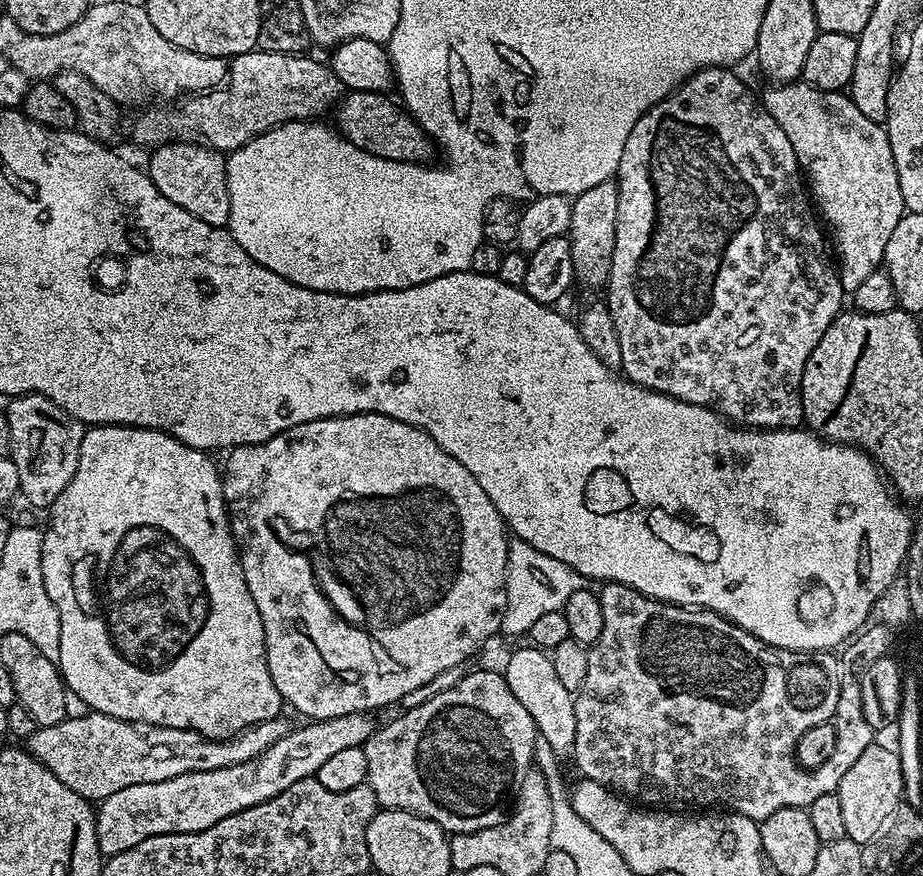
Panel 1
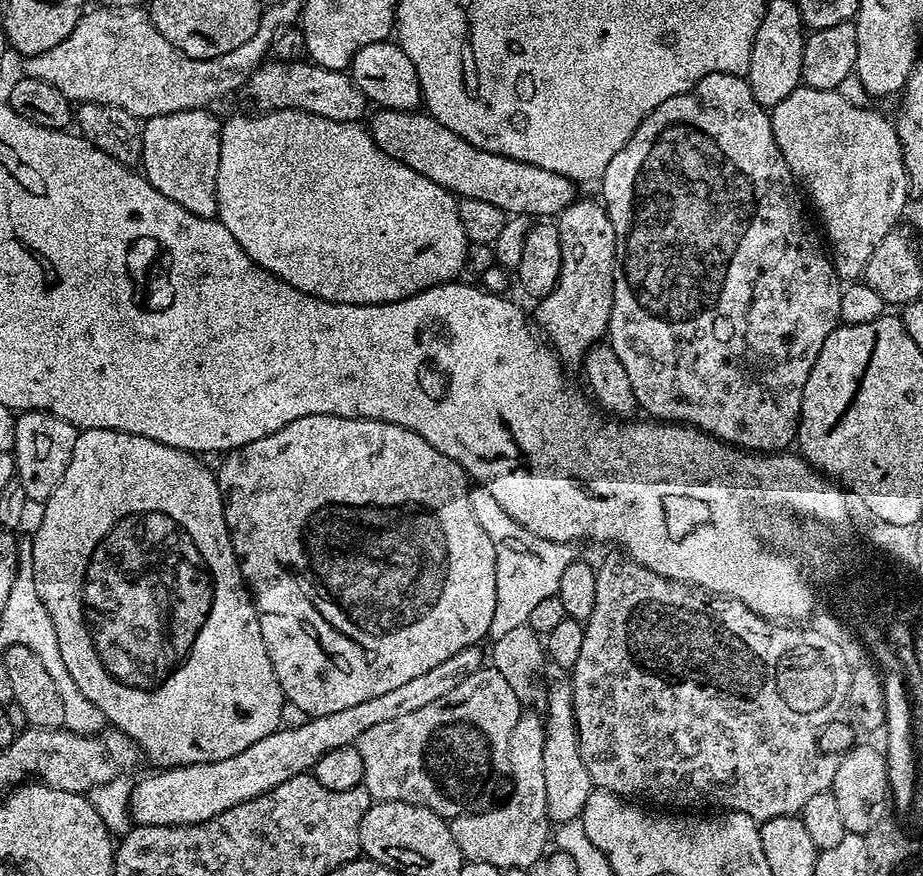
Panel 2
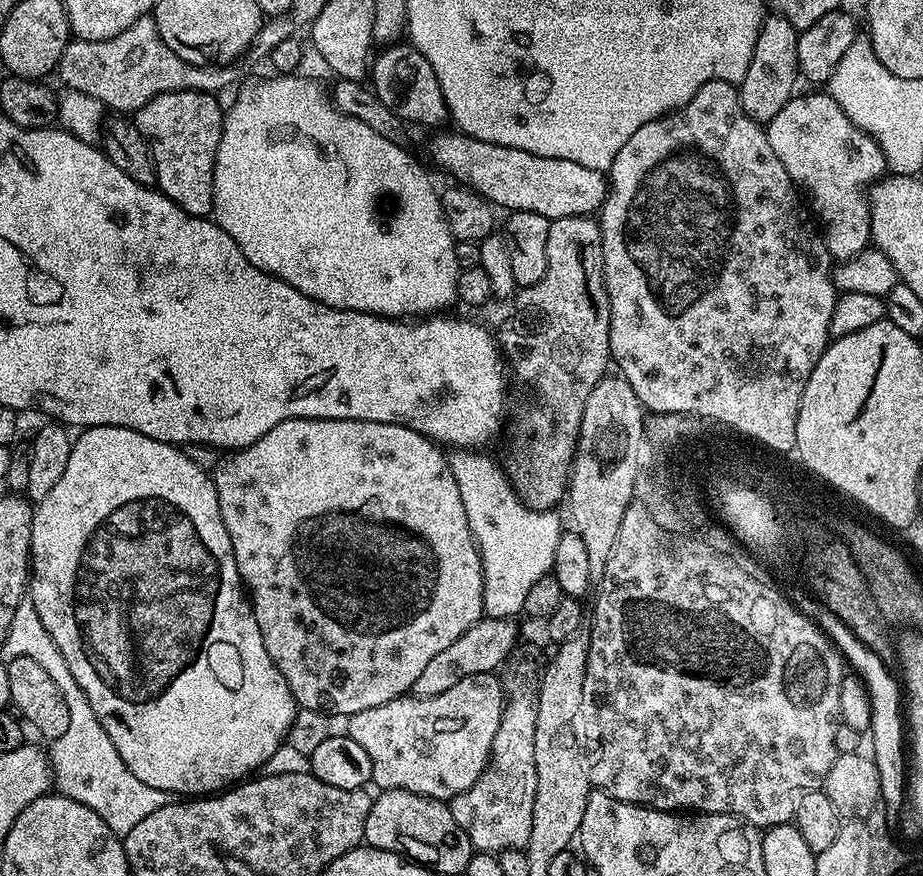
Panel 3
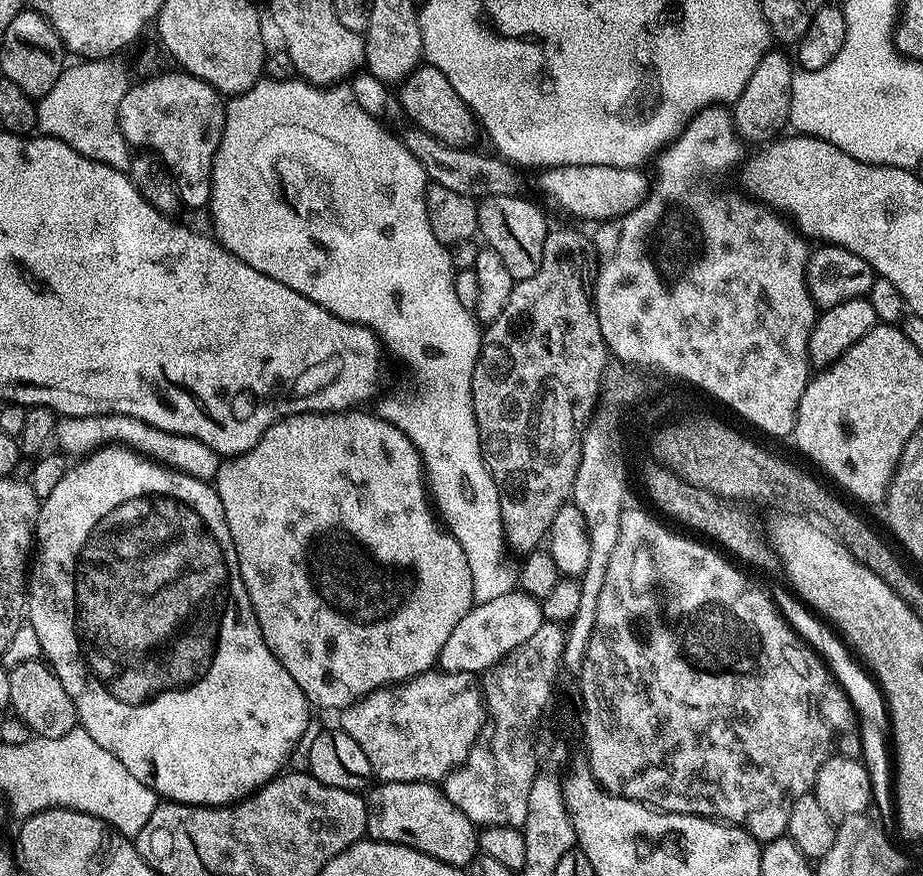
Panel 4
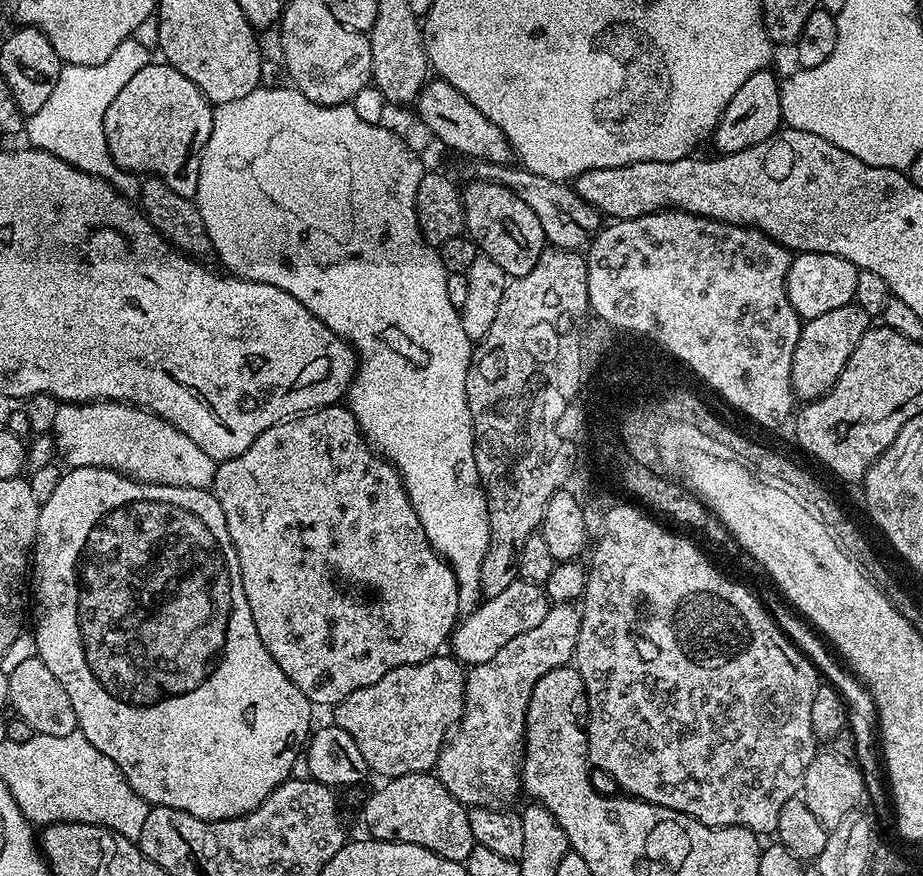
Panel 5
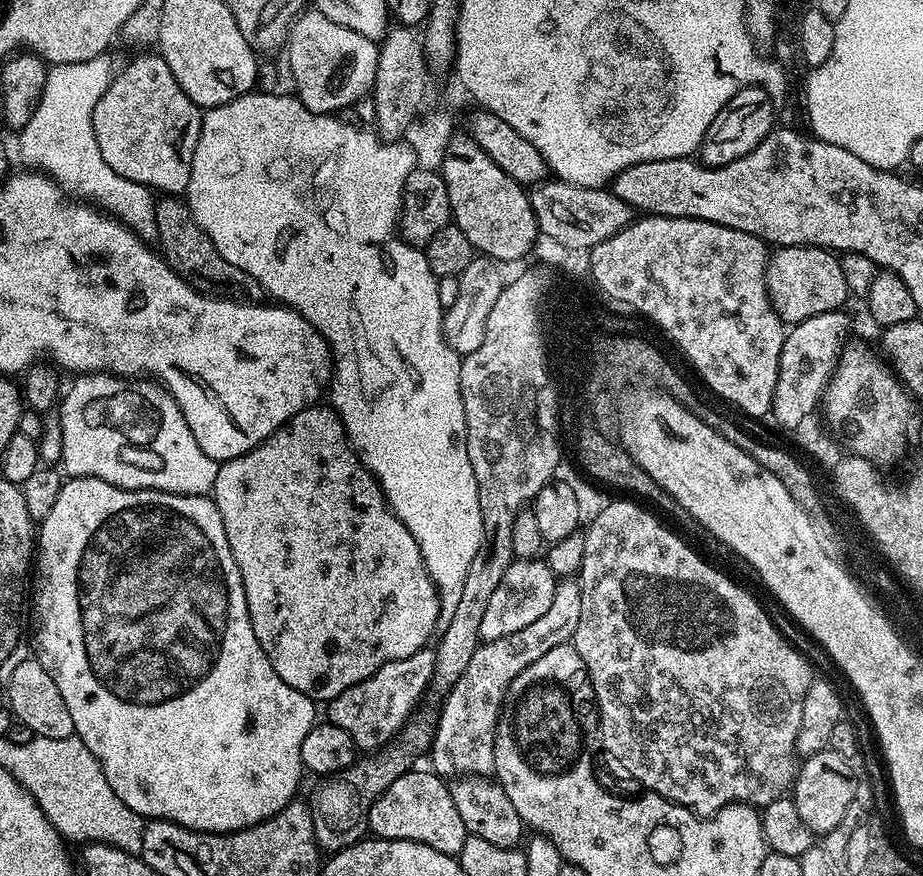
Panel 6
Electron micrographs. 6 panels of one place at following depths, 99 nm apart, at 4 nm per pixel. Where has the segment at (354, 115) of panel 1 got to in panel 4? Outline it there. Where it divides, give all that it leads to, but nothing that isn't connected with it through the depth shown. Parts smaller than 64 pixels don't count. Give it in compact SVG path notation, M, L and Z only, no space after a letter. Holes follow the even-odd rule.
M558 166L557 168L546 168L539 173L540 192L552 204L557 204L564 212L577 216L580 220L619 220L620 217L633 212L644 200L649 191L650 184L644 181L639 167L619 168L618 166Z

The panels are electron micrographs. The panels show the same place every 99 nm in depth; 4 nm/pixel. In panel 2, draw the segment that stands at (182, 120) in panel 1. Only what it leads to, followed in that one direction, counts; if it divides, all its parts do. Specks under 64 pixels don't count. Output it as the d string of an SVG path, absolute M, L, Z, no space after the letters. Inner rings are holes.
M268 60L261 64L246 85L259 109L276 111L279 108L296 108L303 112L318 114L331 121L359 123L370 110L370 101L358 89L347 71L330 71L308 60Z

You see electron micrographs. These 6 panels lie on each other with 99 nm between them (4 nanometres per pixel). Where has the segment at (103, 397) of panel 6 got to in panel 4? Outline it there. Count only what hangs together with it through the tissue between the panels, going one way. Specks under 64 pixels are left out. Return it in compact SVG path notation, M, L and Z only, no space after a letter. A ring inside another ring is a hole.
M62 416L57 419L54 440L57 445L60 443L59 451L64 454L87 454L95 452L101 446L118 444L131 448L149 459L156 459L168 468L176 468L188 476L209 482L215 481L222 459L214 450L210 450L210 446L194 438L158 430L133 416Z

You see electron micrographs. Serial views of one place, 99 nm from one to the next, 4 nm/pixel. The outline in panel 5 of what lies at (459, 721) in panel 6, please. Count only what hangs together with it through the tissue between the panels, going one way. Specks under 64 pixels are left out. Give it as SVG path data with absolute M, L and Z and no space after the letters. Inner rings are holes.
M575 603L552 604L546 618L542 618L534 630L510 638L494 658L467 669L464 713L458 727L444 741L434 769L442 786L446 786L461 804L503 809L511 805L508 803L516 795L521 795L518 761L522 756L528 700L548 672L567 665L575 657L580 614L581 609Z

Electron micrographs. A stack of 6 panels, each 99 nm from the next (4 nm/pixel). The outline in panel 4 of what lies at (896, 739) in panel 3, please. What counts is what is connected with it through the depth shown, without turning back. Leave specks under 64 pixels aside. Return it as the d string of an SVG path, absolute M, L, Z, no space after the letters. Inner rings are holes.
M776 584L770 588L770 595L784 621L797 632L805 644L816 651L817 656L824 661L831 679L840 684L842 690L846 690L846 698L850 698L856 711L856 723L862 742L860 759L863 760L866 770L870 774L871 807L874 809L876 819L882 822L884 833L891 833L896 819L896 808L894 807L894 780L890 757L890 721L888 719L888 703L884 700L883 690L876 683L876 678L871 671L857 659L840 633L827 620L809 608L791 587L783 588L782 585Z

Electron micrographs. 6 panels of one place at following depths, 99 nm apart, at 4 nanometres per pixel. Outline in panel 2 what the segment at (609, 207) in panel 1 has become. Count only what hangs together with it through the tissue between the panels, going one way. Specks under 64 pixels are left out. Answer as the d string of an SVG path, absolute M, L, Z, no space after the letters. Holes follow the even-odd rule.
M577 198L572 205L560 213L558 217L560 229L560 242L562 252L562 266L560 277L550 294L539 297L536 308L535 323L540 323L539 331L546 337L557 356L565 365L579 365L587 355L588 349L605 339L612 313L612 295L616 281L616 235L614 226L608 217L608 210L599 199L583 200Z

